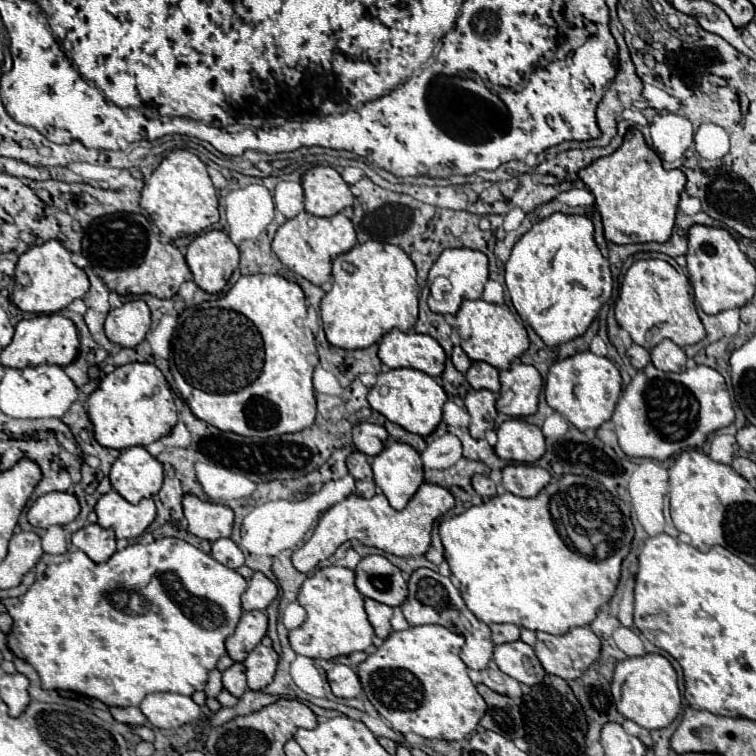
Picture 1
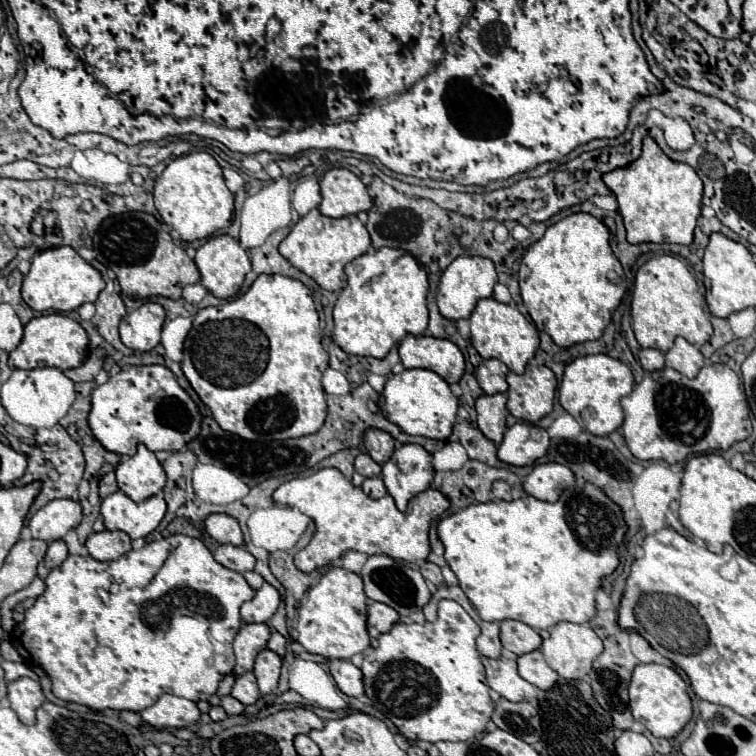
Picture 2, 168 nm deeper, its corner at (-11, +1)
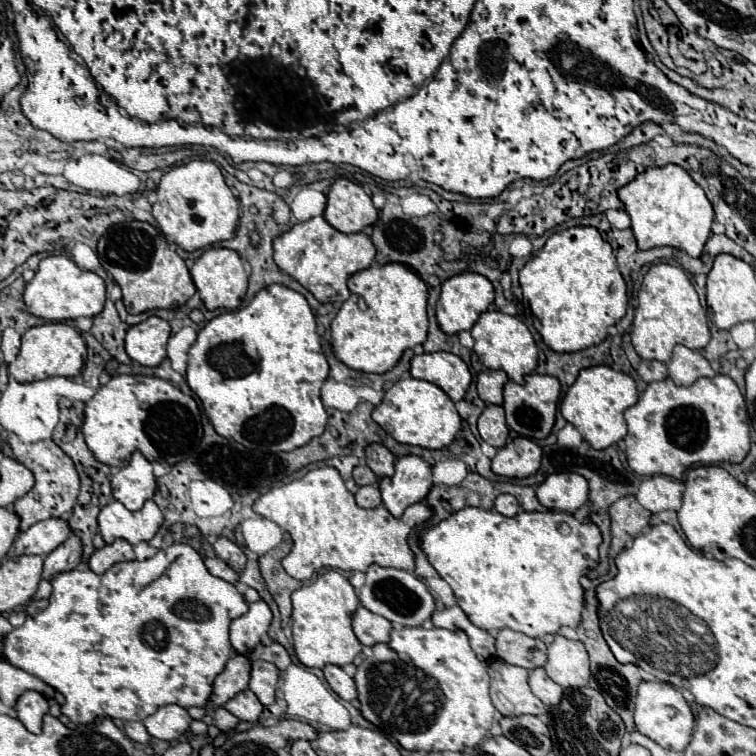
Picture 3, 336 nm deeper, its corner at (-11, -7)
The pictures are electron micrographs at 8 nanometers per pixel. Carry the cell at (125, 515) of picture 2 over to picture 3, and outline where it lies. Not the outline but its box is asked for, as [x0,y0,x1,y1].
[99,499,163,545]

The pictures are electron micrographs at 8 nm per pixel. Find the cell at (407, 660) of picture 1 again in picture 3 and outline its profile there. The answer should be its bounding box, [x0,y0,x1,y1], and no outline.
[355,629,495,751]

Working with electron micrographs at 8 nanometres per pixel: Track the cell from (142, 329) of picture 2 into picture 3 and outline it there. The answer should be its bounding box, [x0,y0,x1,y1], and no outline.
[125,317,171,367]

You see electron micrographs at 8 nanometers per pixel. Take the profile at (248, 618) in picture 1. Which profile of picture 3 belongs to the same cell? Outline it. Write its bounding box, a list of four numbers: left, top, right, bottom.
[207,653,251,709]

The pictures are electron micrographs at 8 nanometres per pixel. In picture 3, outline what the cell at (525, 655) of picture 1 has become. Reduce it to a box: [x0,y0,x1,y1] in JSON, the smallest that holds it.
[529,667,563,707]

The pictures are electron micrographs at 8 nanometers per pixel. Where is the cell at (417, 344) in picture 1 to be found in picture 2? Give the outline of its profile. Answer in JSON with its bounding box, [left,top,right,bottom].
[399,335,465,385]

